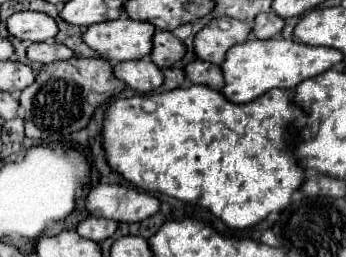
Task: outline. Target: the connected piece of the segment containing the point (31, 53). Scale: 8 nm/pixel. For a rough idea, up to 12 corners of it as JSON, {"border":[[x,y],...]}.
{"border":[[54,41],[32,43],[26,57],[32,63],[54,63],[74,53]]}

